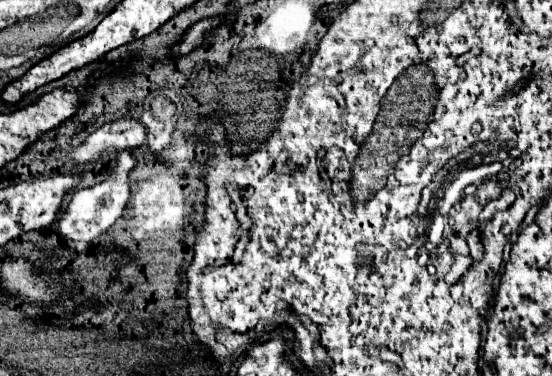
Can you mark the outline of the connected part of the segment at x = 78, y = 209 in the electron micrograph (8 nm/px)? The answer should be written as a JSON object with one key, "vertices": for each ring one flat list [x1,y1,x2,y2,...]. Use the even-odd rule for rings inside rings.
{"vertices":[[120,150,116,162,112,168,108,168,108,178,98,182,92,188,86,190,78,190,70,204,66,206,66,210,62,212,60,220,58,220,58,230,62,236,72,238,72,240,84,240,90,242,94,238,98,238,102,232,106,232,124,212,128,196,130,196,130,170,136,166,136,156,132,150]]}

